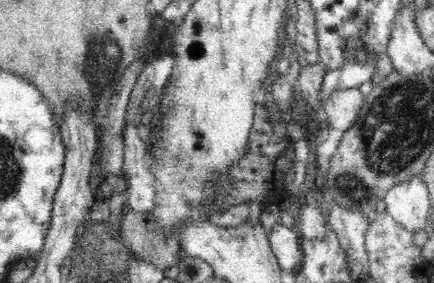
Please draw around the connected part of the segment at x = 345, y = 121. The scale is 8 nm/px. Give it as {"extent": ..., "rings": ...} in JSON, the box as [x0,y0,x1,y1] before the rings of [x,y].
{"extent":[325,87,365,131],"rings":[[[359,87],[339,89],[330,94],[325,101],[326,123],[334,129],[346,131],[354,125],[365,103]]]}

